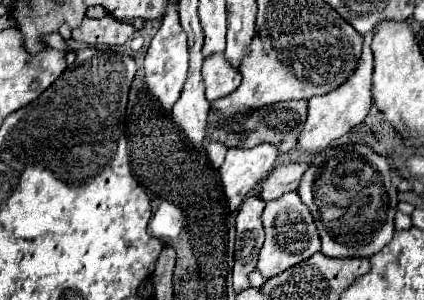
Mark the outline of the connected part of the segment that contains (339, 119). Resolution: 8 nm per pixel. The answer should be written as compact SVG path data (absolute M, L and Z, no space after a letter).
M372 33L364 35L364 49L362 49L362 59L358 63L358 69L354 71L354 75L342 83L342 87L322 95L322 97L312 97L308 101L308 119L304 123L304 129L298 135L298 143L296 143L296 151L298 153L306 153L310 157L320 155L324 149L328 149L336 139L340 139L342 135L348 133L350 127L360 125L366 117L366 113L372 107L372 93L370 93L370 83L372 83L372 51L370 51L370 41L372 41Z

